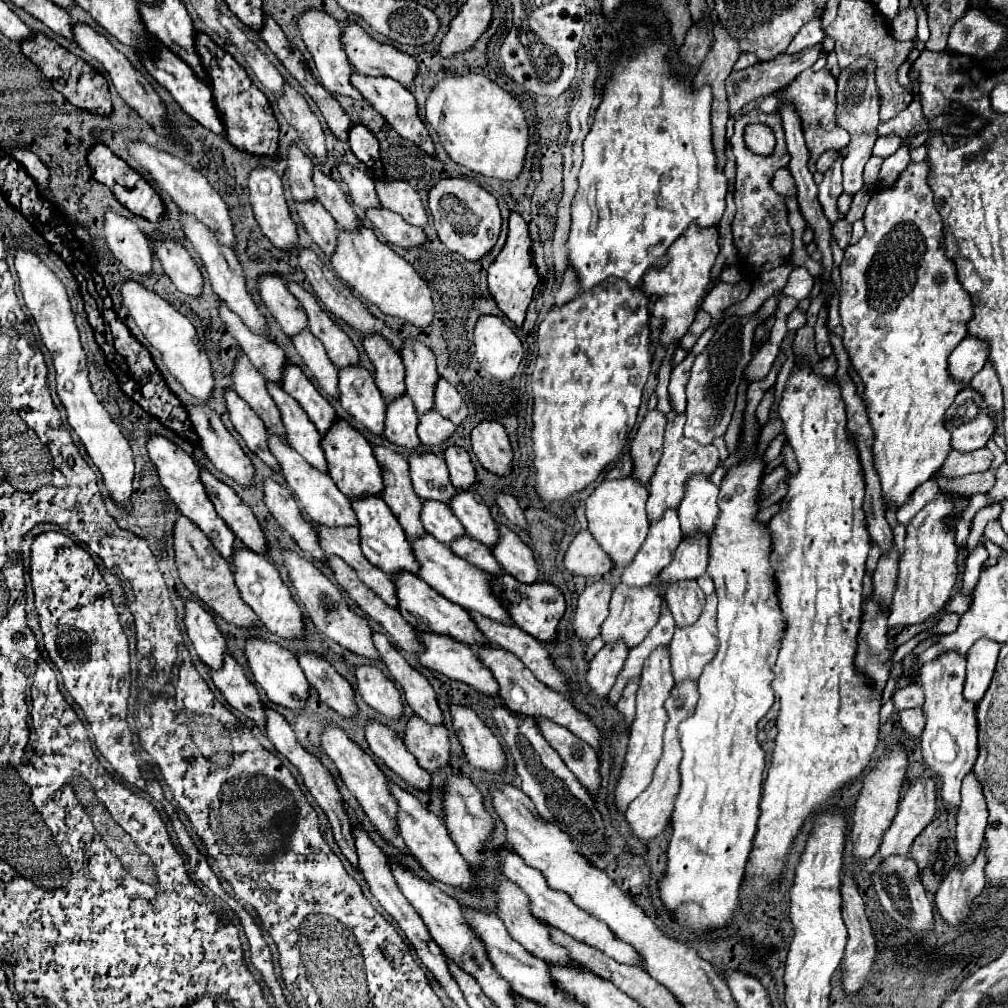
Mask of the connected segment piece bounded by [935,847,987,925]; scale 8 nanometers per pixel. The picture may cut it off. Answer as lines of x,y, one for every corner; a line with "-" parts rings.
981,847
981,853
975,857
975,861
973,861
969,867
961,869
959,865
955,865
953,871
943,879
943,883
941,883
941,887
939,887
937,895
935,895
935,903
937,903
937,909
939,909
941,917
943,917
947,923
959,925
959,923
967,917
967,913
969,913
969,903
973,901
973,897
979,895
979,891
983,891
983,887
985,887
985,883
987,883
985,873
983,873
985,863
987,863
987,855
983,853
983,847

